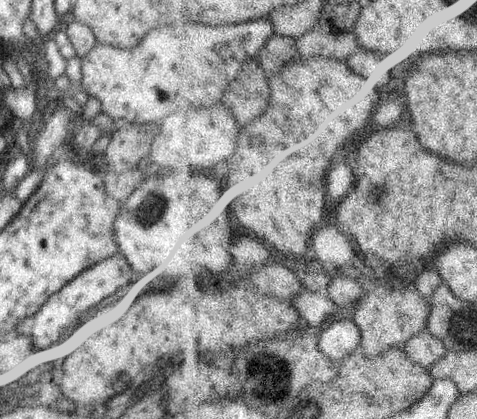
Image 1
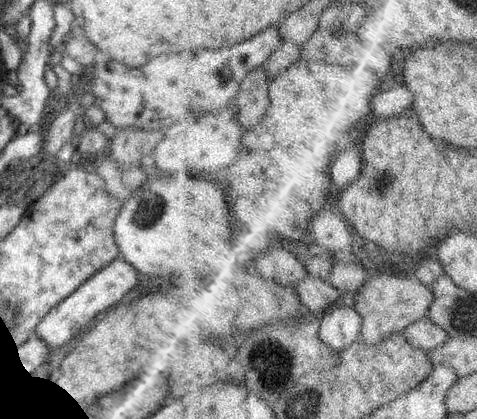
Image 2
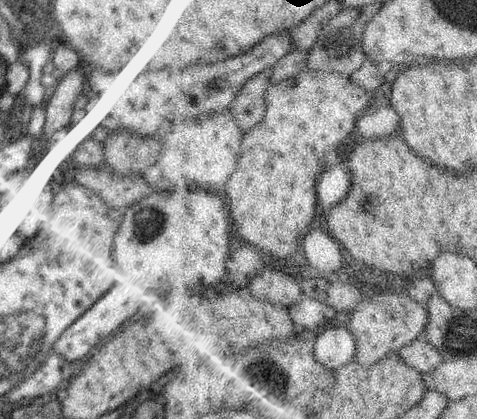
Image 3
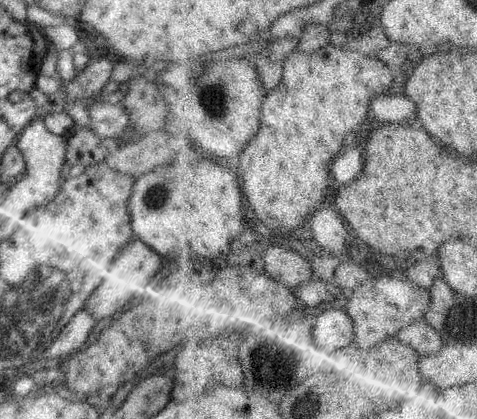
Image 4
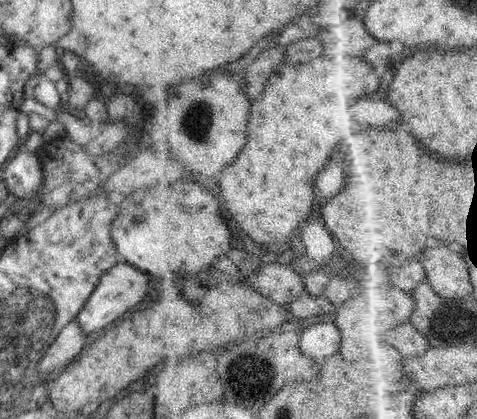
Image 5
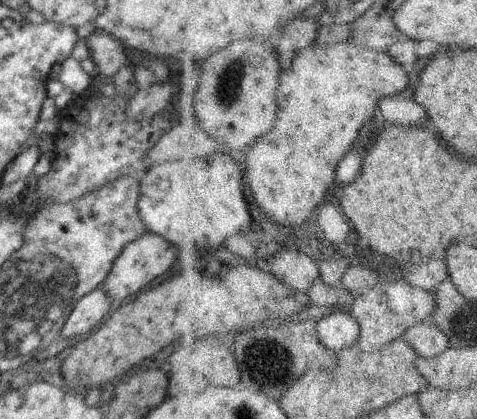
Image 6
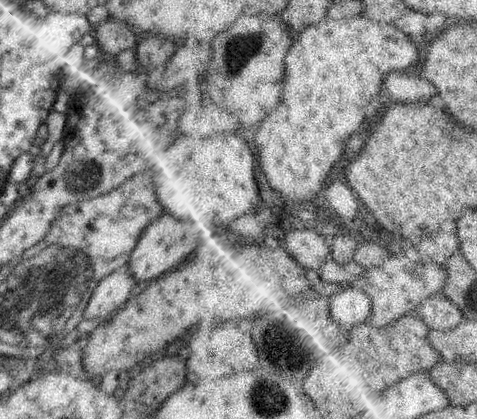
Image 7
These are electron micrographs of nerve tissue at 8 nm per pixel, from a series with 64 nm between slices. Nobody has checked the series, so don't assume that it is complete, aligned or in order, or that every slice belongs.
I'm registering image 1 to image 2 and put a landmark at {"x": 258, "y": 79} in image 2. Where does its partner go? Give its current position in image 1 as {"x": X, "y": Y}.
{"x": 259, "y": 67}

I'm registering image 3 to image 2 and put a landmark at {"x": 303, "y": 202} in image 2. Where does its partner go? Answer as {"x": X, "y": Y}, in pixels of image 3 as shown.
{"x": 291, "y": 223}

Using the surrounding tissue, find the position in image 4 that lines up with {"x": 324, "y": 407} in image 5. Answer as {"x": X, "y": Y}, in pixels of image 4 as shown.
{"x": 347, "y": 400}

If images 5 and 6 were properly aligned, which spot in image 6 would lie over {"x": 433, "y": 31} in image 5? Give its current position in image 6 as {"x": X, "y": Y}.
{"x": 460, "y": 34}

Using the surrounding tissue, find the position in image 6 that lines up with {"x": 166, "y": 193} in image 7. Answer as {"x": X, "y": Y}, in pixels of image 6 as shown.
{"x": 151, "y": 206}

